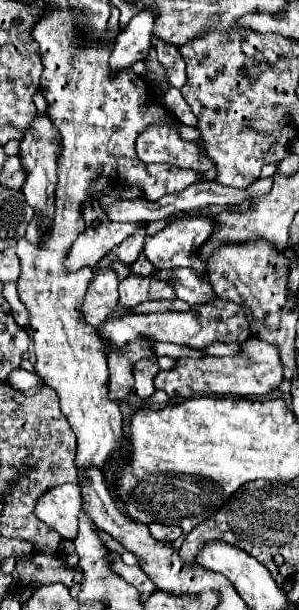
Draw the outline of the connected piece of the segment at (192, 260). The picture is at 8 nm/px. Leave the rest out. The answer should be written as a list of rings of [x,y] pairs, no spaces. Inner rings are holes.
[[[211,218],[179,220],[165,226],[155,236],[147,236],[143,252],[157,270],[189,267],[199,276],[205,271],[206,265],[195,254],[197,248],[211,236],[211,232]]]

